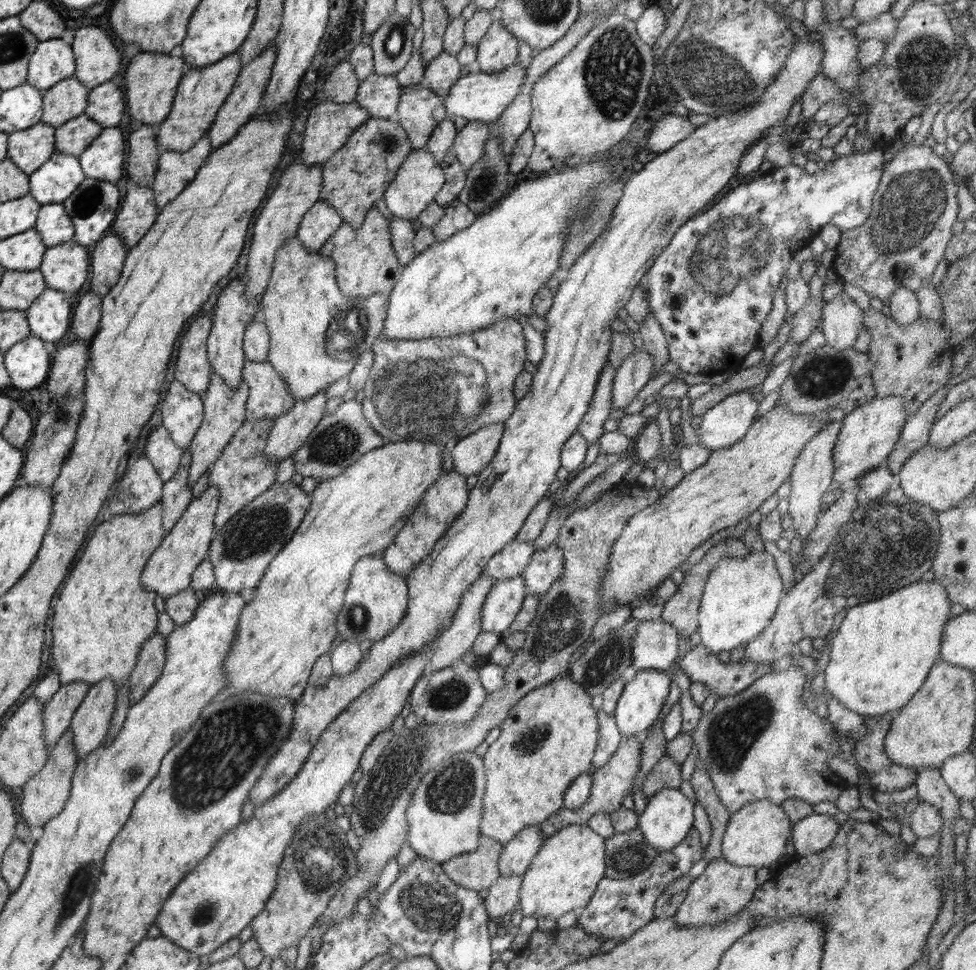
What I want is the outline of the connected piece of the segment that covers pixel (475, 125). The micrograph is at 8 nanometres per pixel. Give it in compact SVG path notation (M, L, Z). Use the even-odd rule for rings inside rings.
M471 120L459 132L452 132L452 152L464 169L471 168L484 157L485 142L489 135L489 125L479 120Z

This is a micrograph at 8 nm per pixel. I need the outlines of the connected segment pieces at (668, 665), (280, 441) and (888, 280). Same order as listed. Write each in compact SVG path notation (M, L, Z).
M661 618L655 621L637 620L632 665L636 671L654 669L669 673L679 658L678 640L678 631Z
M318 392L308 400L297 400L290 412L275 420L264 448L266 462L279 464L296 453L325 416L326 403L325 392Z
M927 145L904 146L883 166L881 180L871 203L868 220L852 230L841 231L835 248L832 268L840 280L862 288L871 298L884 300L900 287L916 292L924 283L930 283L932 272L945 256L945 248L952 238L952 224L959 213L957 184L952 168Z

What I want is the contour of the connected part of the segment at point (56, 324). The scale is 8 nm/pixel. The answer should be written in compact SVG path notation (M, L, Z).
M46 287L25 310L32 335L44 342L57 342L69 330L73 309L69 294Z

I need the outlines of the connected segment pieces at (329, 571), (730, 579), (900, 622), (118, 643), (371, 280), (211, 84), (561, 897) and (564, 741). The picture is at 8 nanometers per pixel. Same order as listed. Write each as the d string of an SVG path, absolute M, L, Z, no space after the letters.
M409 441L400 443L389 443L380 448L370 450L367 454L360 456L356 463L348 468L345 468L338 476L329 478L328 480L319 481L318 486L310 493L311 503L307 514L301 521L300 527L292 535L292 538L280 549L280 552L274 557L274 560L268 565L265 575L257 584L257 596L248 601L245 607L239 614L239 621L236 629L236 636L233 640L232 646L229 648L228 656L224 660L223 670L225 670L226 683L224 691L229 696L234 696L244 690L250 692L259 692L260 694L267 694L268 696L287 696L294 700L302 696L305 686L309 683L309 676L316 660L328 653L332 642L334 642L337 635L337 618L341 608L343 607L344 597L349 585L352 569L355 562L365 556L377 556L385 550L387 546L393 543L394 537L398 531L404 528L404 524L408 522L408 518L416 510L420 499L423 499L423 494L427 491L431 484L434 484L442 472L442 454L445 446L438 445L438 443Z
M768 553L720 559L705 581L699 606L697 631L701 644L715 655L748 644L769 626L785 593L775 560Z
M916 581L908 586L899 588L894 592L891 592L886 597L882 597L876 600L864 602L862 604L850 607L846 611L846 616L842 620L836 635L831 640L828 646L830 647L830 661L828 666L824 670L825 689L838 701L844 708L855 712L856 714L864 717L875 717L886 713L892 713L893 710L902 708L912 696L914 692L918 692L918 688L922 686L922 682L926 680L930 669L939 661L941 640L944 632L945 624L951 619L952 614L950 608L952 603L947 597L947 592L944 586L938 581Z
M161 502L157 503L138 515L114 515L110 520L102 522L88 540L84 554L72 568L70 576L66 578L52 616L54 670L59 674L62 685L85 682L92 686L102 679L112 679L118 687L125 685L137 663L142 643L157 632L158 615L154 606L156 594L144 592L140 582L143 568L151 554L161 545L166 533L162 526Z
M373 206L366 213L360 228L353 229L343 221L319 250L321 255L333 260L339 289L346 296L359 299L376 293L390 293L400 278L403 267L391 243L389 221L376 206Z
M237 51L214 64L186 69L178 83L171 111L157 126L157 145L160 150L186 152L209 132L218 109L230 94L242 67L241 55Z
M587 824L568 825L545 840L526 873L520 877L522 882L518 910L524 916L558 920L570 910L580 911L586 907L600 880L605 877L605 838Z
M566 674L532 689L512 705L506 720L500 724L500 736L482 756L488 778L480 825L482 835L492 837L504 846L520 829L538 826L551 814L564 809L563 796L571 782L579 774L594 769L592 759L599 739L599 720L598 710L592 707L591 698L580 684Z

